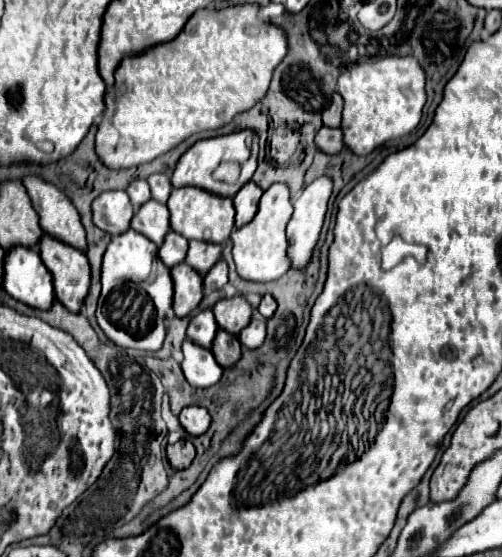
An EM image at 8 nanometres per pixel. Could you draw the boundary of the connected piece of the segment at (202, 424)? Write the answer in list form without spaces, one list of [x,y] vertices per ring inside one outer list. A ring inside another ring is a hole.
[[[184,407],[184,411],[180,411],[178,415],[180,425],[190,433],[190,435],[202,435],[206,433],[206,429],[210,427],[210,415],[204,407]]]

